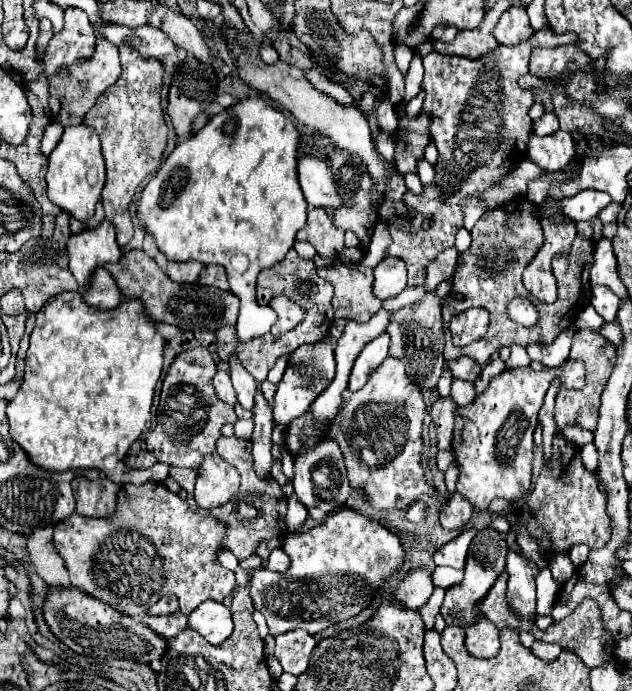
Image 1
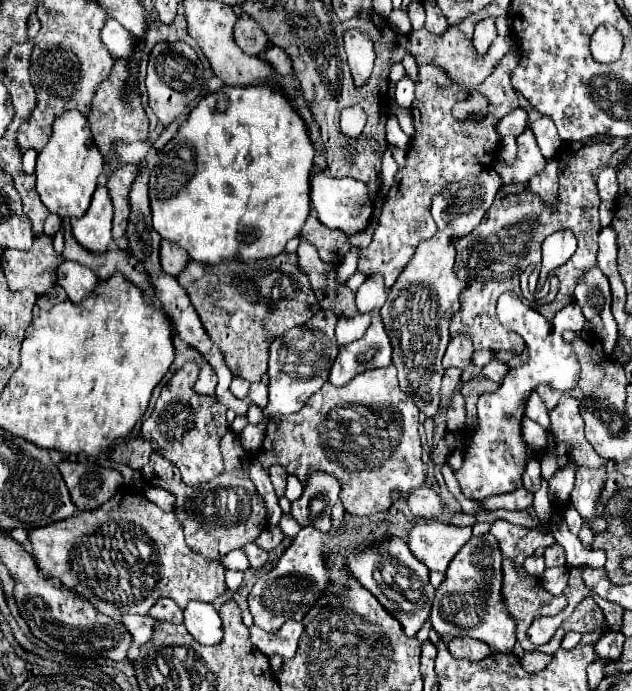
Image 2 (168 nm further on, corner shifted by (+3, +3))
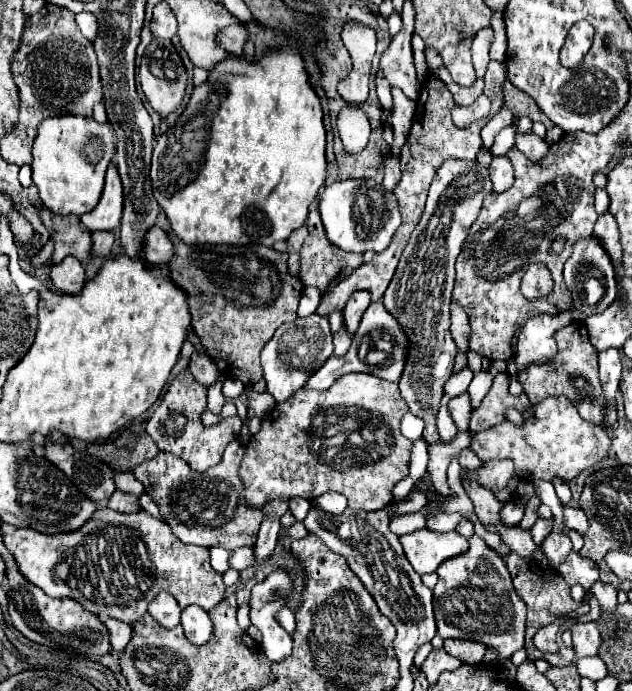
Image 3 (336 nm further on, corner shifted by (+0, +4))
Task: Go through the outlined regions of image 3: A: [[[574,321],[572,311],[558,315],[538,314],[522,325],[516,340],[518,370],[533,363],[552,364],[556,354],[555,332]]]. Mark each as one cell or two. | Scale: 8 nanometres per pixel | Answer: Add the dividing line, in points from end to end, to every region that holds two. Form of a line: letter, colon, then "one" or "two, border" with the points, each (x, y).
A: one

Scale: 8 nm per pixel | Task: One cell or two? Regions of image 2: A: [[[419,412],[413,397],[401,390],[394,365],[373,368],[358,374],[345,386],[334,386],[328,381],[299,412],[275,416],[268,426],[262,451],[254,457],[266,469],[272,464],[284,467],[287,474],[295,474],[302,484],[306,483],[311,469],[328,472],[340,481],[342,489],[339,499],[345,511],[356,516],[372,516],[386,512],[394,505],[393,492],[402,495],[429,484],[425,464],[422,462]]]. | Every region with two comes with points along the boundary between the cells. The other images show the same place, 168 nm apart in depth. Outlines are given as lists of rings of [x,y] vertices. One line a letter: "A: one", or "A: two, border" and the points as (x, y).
A: one

